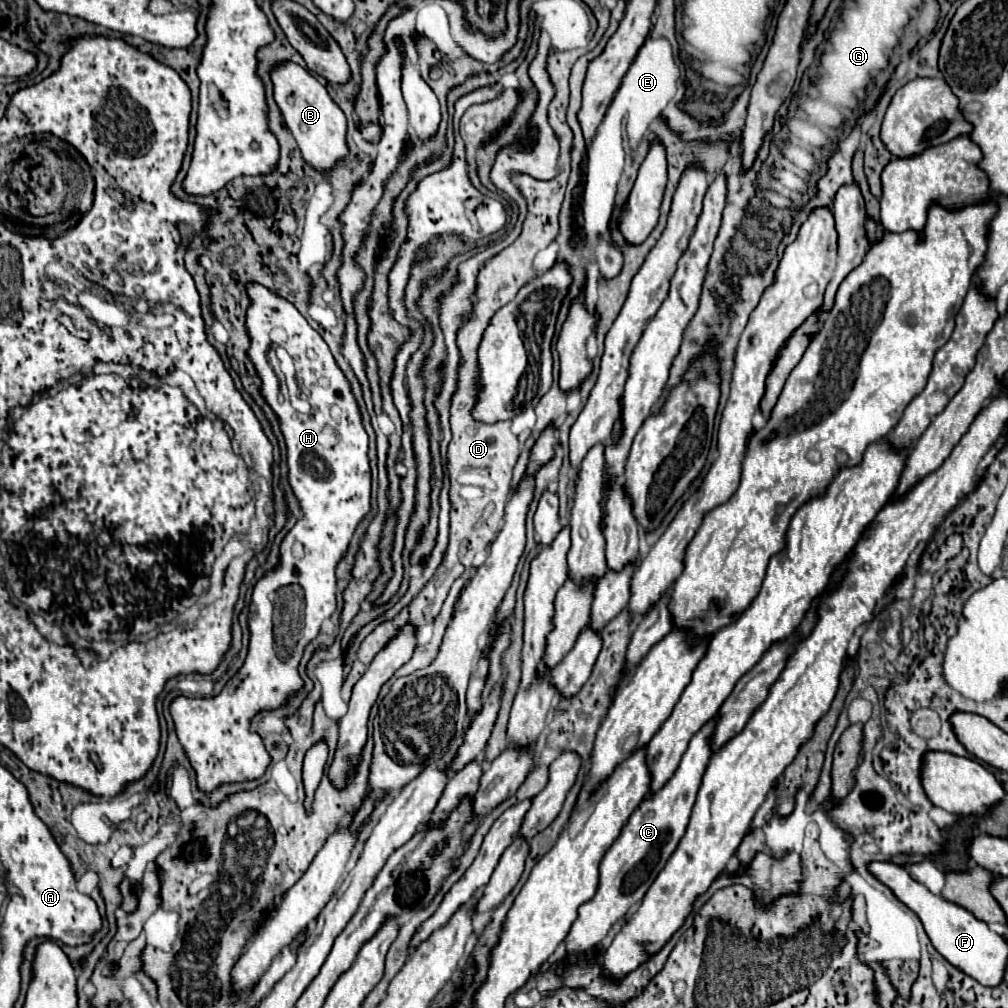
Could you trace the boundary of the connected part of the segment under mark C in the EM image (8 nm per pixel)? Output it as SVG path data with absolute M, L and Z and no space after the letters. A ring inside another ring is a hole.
M709 719L689 741L689 747L673 773L673 777L657 791L651 791L639 807L631 813L627 825L623 827L621 835L615 839L607 855L603 857L599 865L601 881L595 897L579 907L579 917L573 923L565 943L567 943L567 957L573 953L583 953L587 949L595 949L595 945L601 943L601 939L607 935L607 931L617 923L619 917L623 917L631 905L637 905L643 901L643 895L647 893L647 887L655 881L655 875L665 867L667 859L673 855L675 847L679 845L681 837L685 835L691 809L695 805L695 797L699 791L699 783L703 777L703 771L707 769L707 763L713 755L711 749L711 737L715 733L717 719Z

